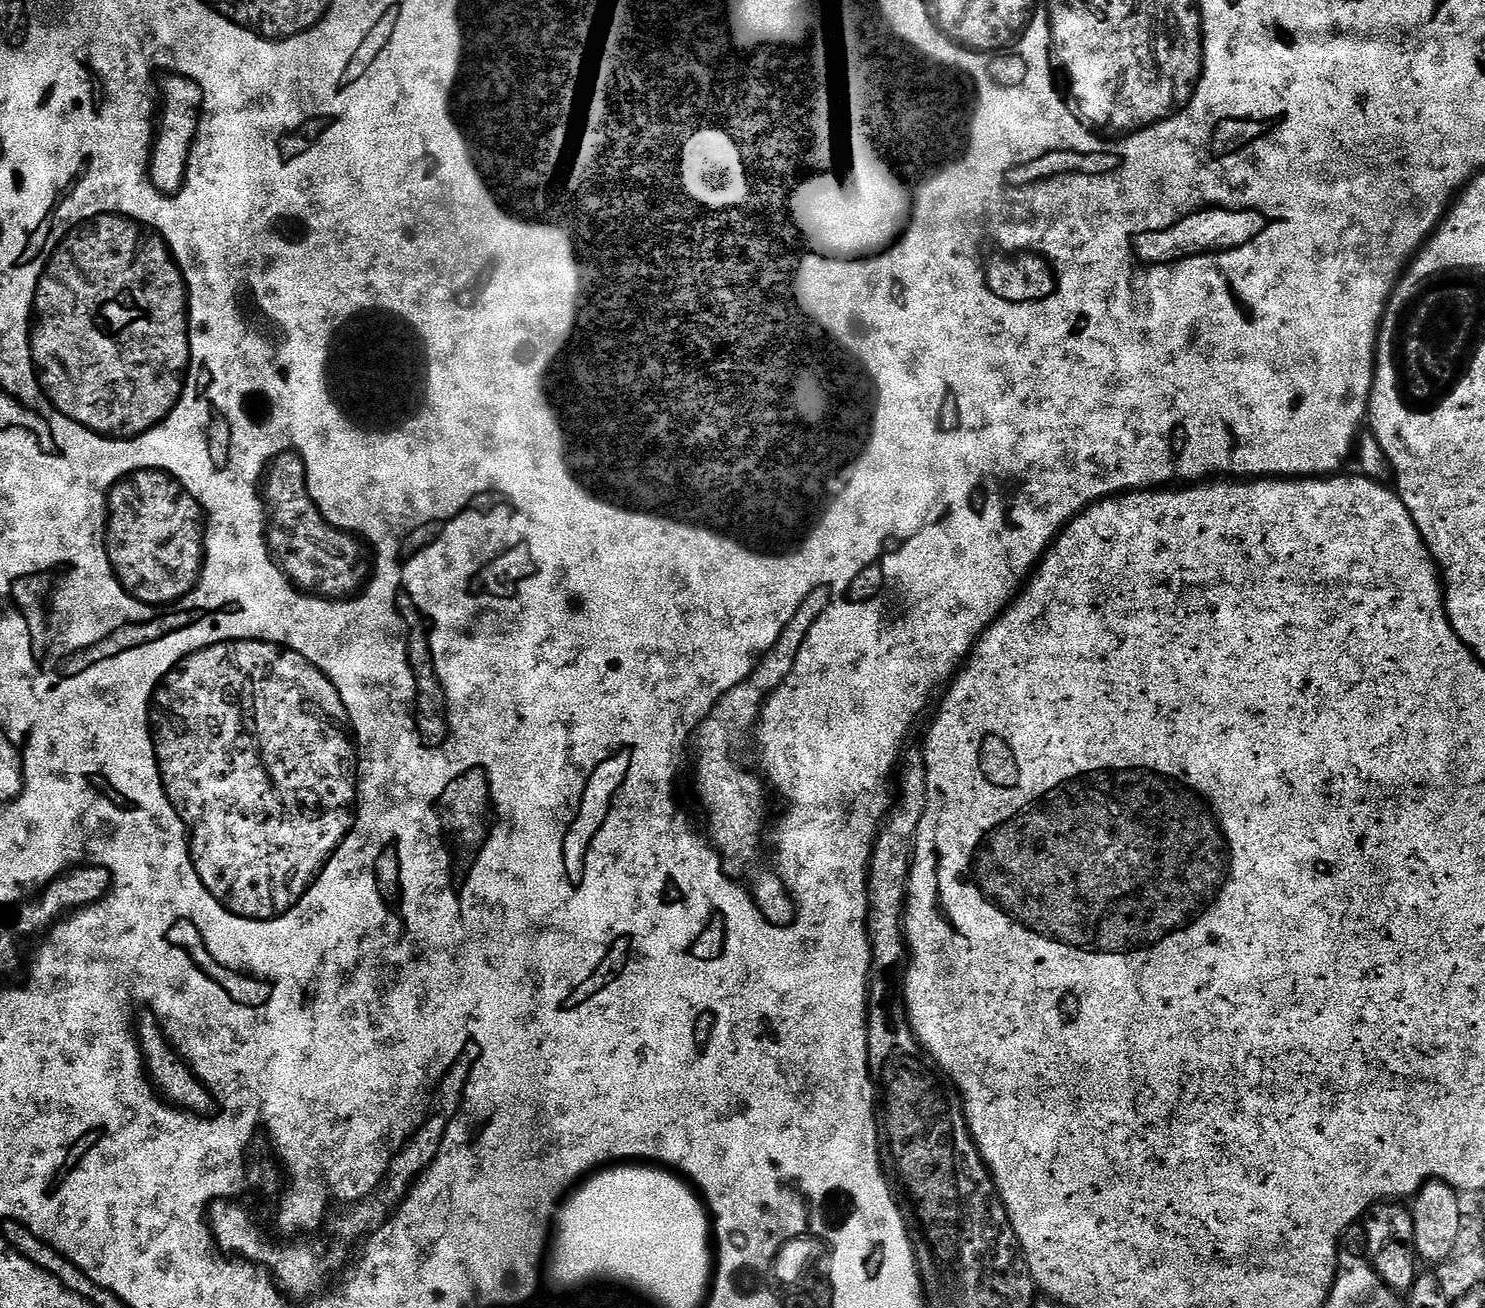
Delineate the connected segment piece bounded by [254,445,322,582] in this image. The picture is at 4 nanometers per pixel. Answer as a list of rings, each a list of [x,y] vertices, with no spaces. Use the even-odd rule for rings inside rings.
[[[296,445],[290,446],[289,449],[281,449],[280,452],[264,459],[260,464],[260,476],[258,482],[254,482],[254,501],[258,502],[262,513],[260,523],[260,540],[262,549],[266,550],[269,563],[282,571],[288,581],[292,581],[292,576],[298,580],[302,578],[294,568],[298,568],[302,562],[300,554],[300,538],[308,538],[312,534],[310,524],[312,522],[322,522],[322,514],[318,510],[304,510],[308,502],[306,490],[310,488],[306,484],[306,474],[302,470],[302,464],[307,464],[304,453],[299,452]],[[316,512],[316,514],[312,514]],[[270,538],[270,540],[268,540]]]

